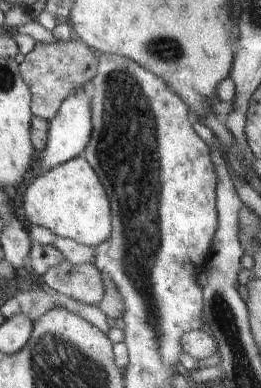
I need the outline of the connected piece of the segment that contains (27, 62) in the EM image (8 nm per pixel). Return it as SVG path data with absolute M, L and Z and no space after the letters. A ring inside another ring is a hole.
M76 36L69 42L56 41L51 43L36 42L34 47L25 53L20 64L20 76L31 92L31 114L51 121L73 92L86 88L86 85L95 77L98 68L98 58Z

